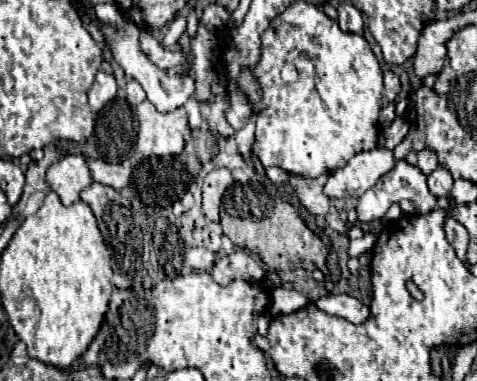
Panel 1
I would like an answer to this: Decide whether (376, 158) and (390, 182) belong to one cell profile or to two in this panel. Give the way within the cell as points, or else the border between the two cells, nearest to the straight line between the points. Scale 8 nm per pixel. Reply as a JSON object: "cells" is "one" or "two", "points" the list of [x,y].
{"cells":"two","points":[[354,200],[364,195],[369,189],[374,188],[378,180],[385,173],[393,169],[396,160]]}

